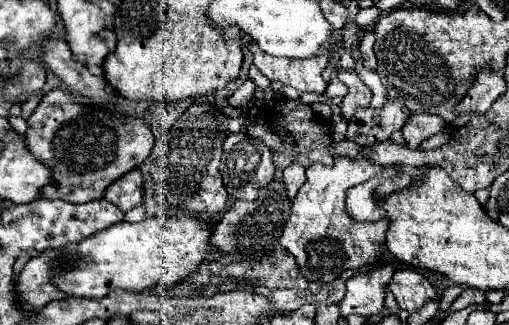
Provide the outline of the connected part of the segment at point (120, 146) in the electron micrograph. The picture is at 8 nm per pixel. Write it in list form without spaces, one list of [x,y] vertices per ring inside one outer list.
[[[52,89],[28,117],[26,145],[36,159],[54,171],[50,185],[42,189],[42,197],[88,203],[102,199],[110,183],[146,161],[154,147],[154,135],[142,117],[118,117],[106,107],[72,101],[64,89]]]

